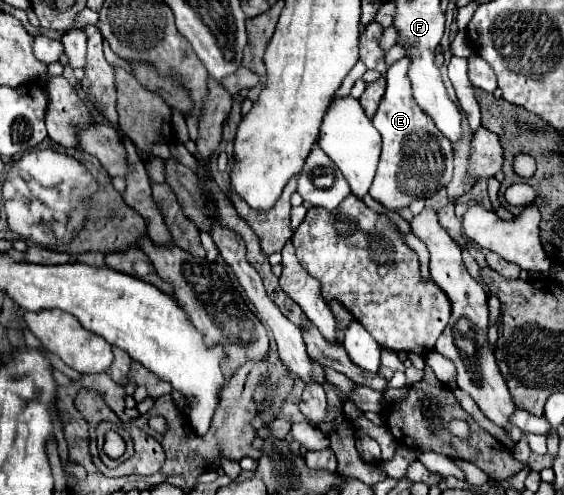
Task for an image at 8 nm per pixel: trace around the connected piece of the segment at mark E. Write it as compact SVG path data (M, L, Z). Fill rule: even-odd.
M401 59L387 71L387 91L373 117L373 125L383 137L383 153L369 195L383 203L387 209L401 209L407 207L413 199L427 199L435 195L451 181L453 173L453 149L449 141L445 141L441 131L435 127L435 123L413 101L407 69L409 61ZM401 179L405 181L403 185ZM429 181L433 183L429 185Z

